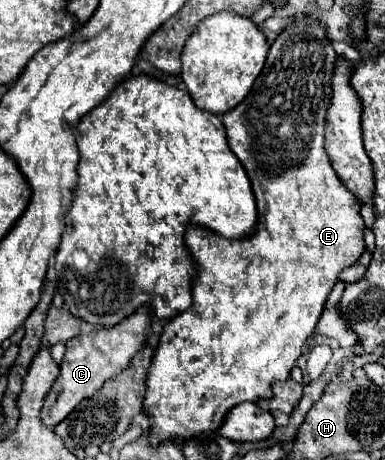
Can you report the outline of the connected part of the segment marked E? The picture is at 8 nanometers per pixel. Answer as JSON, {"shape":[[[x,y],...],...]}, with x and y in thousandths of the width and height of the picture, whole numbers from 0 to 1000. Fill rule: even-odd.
{"shape":[[[787,39],[782,48],[751,48],[745,61],[719,78],[719,87],[704,96],[688,148],[678,152],[678,161],[668,165],[647,209],[605,239],[595,239],[579,252],[579,270],[590,278],[590,304],[595,304],[595,322],[605,326],[605,335],[621,343],[621,352],[631,357],[652,404],[657,404],[657,422],[662,422],[662,439],[668,439],[668,491],[657,500],[657,509],[636,513],[636,517],[584,517],[564,504],[548,504],[538,496],[522,491],[486,491],[481,500],[481,530],[496,543],[506,570],[512,570],[512,613],[501,617],[501,661],[491,674],[439,691],[423,709],[423,726],[413,735],[413,752],[408,765],[392,783],[387,796],[387,822],[382,822],[382,861],[371,870],[377,891],[392,904],[392,965],[418,965],[429,957],[486,957],[501,952],[522,939],[553,939],[569,930],[569,917],[579,917],[584,900],[626,878],[626,874],[662,874],[668,865],[704,865],[704,835],[714,826],[745,826],[751,809],[761,800],[761,791],[771,787],[771,778],[782,774],[782,761],[797,743],[803,730],[813,730],[818,709],[834,691],[834,678],[844,670],[844,652],[860,635],[860,626],[875,613],[875,600],[891,583],[912,578],[927,570],[927,561],[948,548],[948,530],[943,530],[943,478],[932,465],[938,443],[922,435],[917,417],[906,417],[906,409],[881,391],[881,383],[870,378],[860,348],[844,330],[844,296],[839,296],[839,278],[844,278],[844,252],[849,252],[849,235],[860,226],[860,170],[870,157],[870,130],[875,130],[875,113],[860,100],[855,87],[855,70],[849,57],[823,48],[823,43],[797,43]]]}

